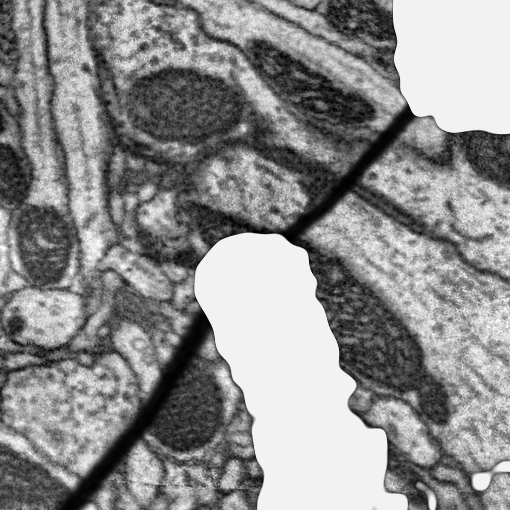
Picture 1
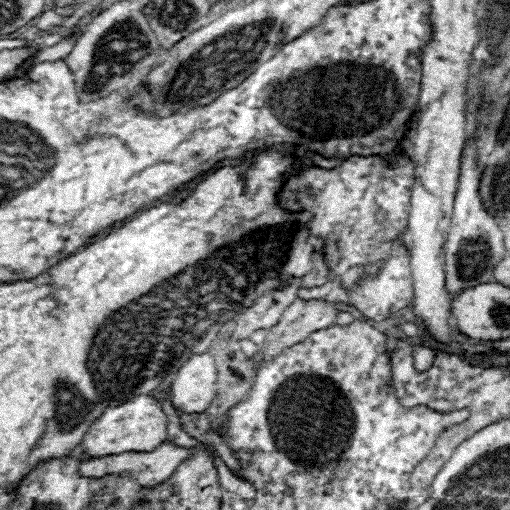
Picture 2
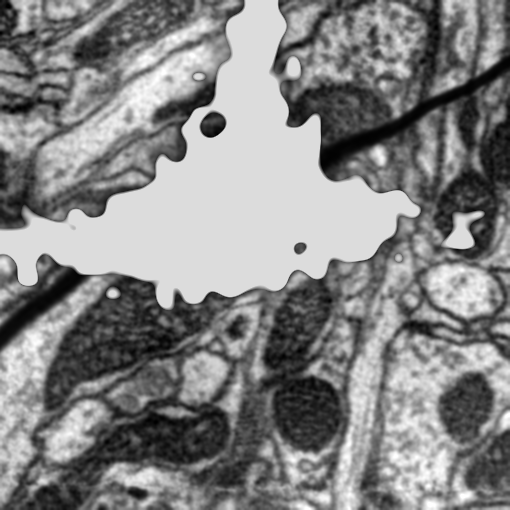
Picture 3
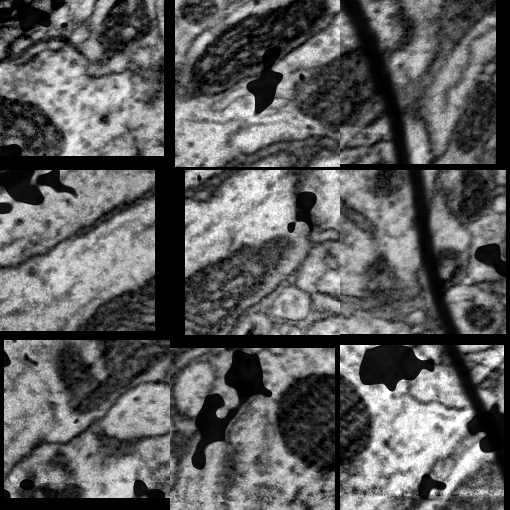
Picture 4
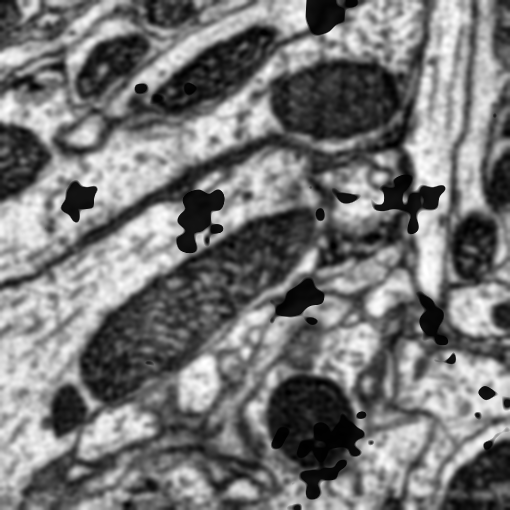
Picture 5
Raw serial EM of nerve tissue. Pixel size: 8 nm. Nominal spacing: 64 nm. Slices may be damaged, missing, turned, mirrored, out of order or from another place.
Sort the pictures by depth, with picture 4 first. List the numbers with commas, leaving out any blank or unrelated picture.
4, 2, 5, 1, 3

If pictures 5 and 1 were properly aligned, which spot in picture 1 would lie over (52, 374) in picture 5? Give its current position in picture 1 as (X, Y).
(448, 366)

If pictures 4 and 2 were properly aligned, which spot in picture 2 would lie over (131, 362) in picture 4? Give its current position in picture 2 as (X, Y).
(120, 377)

